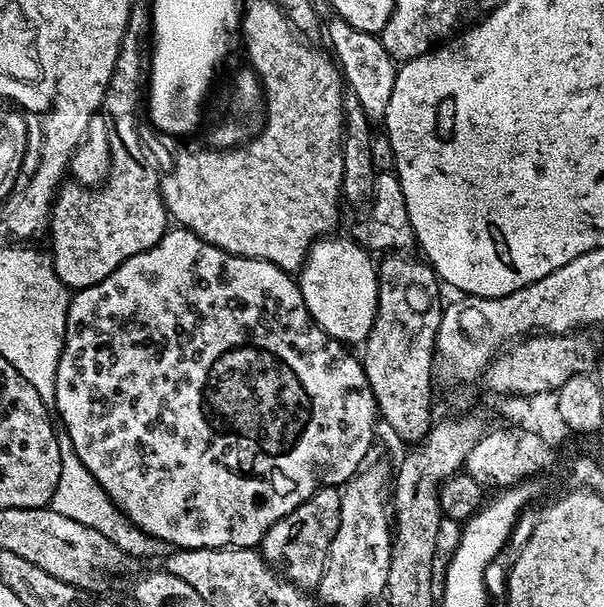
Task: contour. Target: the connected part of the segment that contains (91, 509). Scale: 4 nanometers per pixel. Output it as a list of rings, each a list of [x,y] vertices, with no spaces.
[[[64,450],[60,454],[60,482],[56,482],[56,490],[52,494],[49,507],[54,508],[56,514],[64,514],[64,518],[72,518],[72,522],[84,522],[84,526],[104,534],[135,561],[146,560],[149,556],[162,558],[167,555],[167,545],[130,523],[130,519],[123,514],[122,509],[114,504],[109,494],[99,486],[96,478],[92,478],[84,462],[80,462],[80,458],[73,450]]]

